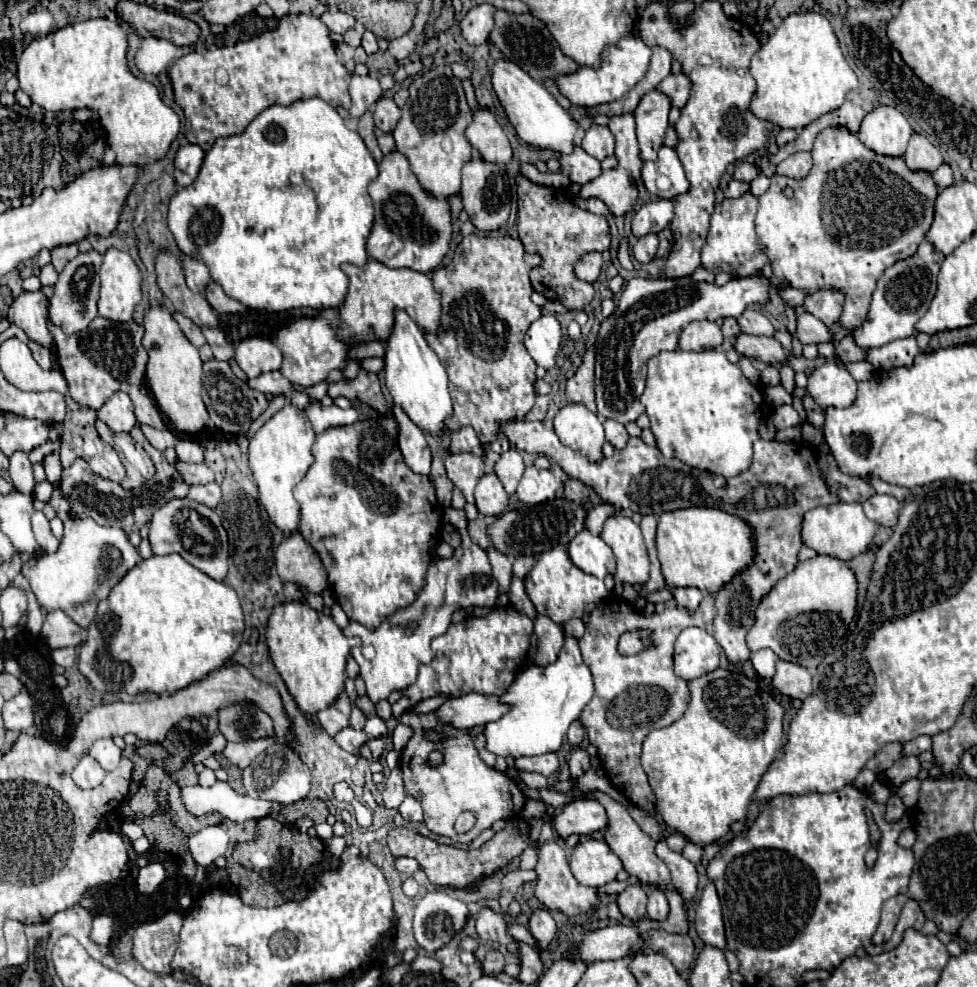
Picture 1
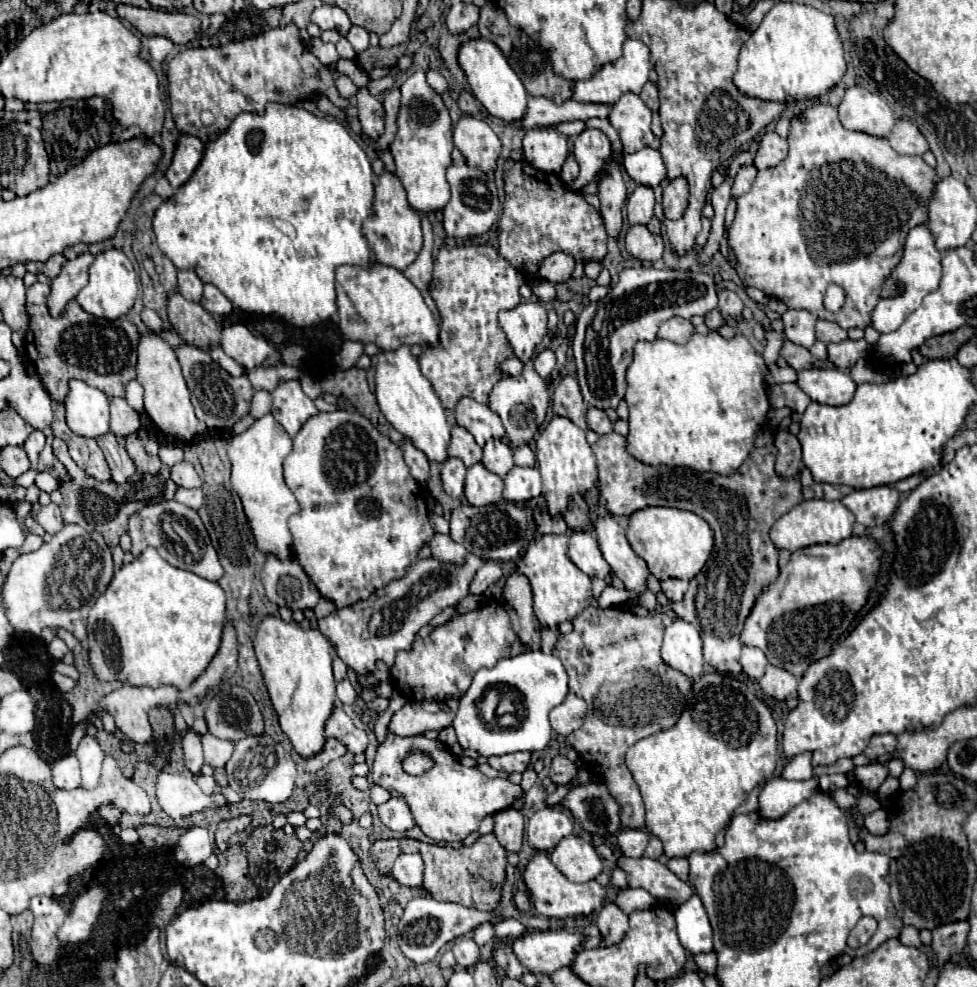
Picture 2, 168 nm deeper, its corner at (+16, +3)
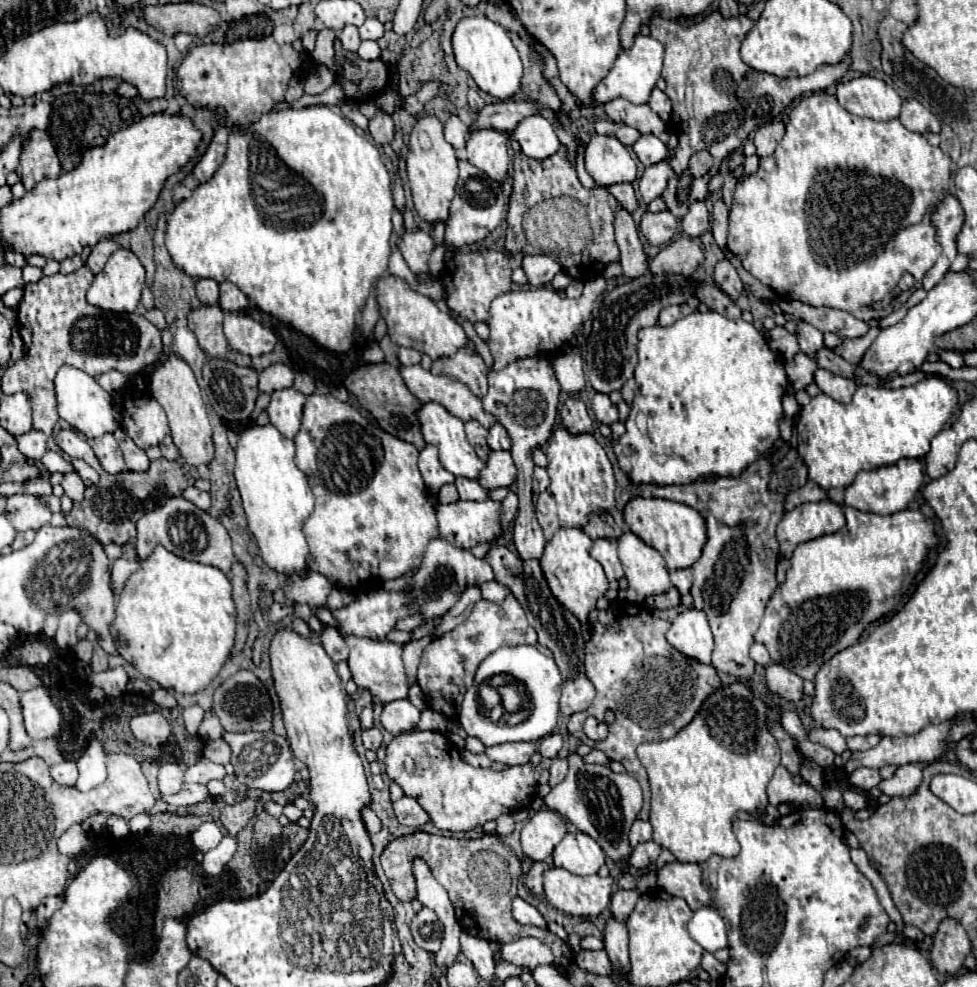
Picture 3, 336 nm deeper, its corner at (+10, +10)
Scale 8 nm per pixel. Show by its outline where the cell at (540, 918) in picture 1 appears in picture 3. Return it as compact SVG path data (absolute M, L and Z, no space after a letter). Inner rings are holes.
M534 863L532 869L528 871L524 883L526 887L534 893L534 895L540 895L542 893L542 871L544 871L544 863Z

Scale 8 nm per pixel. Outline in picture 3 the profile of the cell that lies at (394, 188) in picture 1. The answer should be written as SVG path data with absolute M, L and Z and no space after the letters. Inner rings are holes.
M404 231L398 239L398 249L412 273L428 271L428 257L434 249L434 241L426 231Z

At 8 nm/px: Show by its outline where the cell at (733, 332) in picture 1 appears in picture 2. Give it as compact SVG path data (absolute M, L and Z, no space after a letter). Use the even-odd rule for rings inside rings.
M714 308L714 310L710 310L708 314L706 314L706 326L710 328L710 330L718 330L720 326L724 326L726 324L726 320L722 318L722 314L718 312L718 308Z

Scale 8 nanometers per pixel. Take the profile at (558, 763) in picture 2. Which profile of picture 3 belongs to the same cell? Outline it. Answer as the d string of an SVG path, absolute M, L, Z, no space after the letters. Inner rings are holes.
M556 757L552 761L552 767L550 767L550 787L558 785L566 777L566 771L568 771L568 759L566 757Z

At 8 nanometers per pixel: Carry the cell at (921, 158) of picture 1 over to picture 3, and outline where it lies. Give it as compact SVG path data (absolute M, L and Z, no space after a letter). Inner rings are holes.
M916 99L904 101L902 113L898 119L908 131L918 131L920 135L926 135L930 131L934 131L934 133L940 131L938 119L924 105L920 105Z

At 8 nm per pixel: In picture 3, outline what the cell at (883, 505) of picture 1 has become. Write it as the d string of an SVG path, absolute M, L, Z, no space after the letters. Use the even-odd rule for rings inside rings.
M900 459L900 463L886 465L874 471L860 471L856 481L846 487L844 491L844 505L854 507L858 511L876 513L876 515L892 515L902 509L914 499L924 483L924 471L920 459Z

